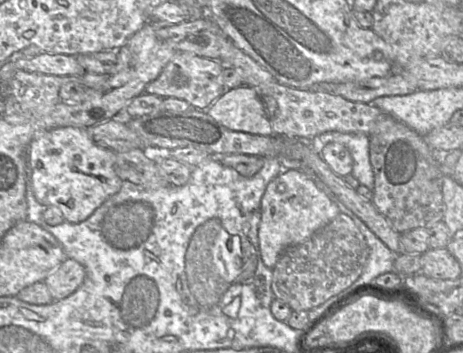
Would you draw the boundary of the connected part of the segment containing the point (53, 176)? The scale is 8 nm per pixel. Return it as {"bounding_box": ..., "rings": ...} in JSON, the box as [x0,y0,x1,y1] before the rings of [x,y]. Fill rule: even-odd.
{"bounding_box":[27,127,122,223],"rings":[[[62,127],[38,133],[27,150],[29,184],[44,208],[56,208],[66,222],[80,223],[122,188],[114,164],[116,153],[98,146],[87,129]]]}

